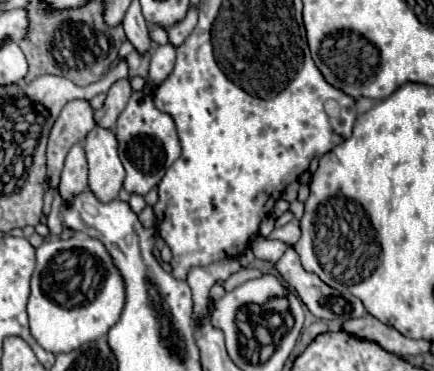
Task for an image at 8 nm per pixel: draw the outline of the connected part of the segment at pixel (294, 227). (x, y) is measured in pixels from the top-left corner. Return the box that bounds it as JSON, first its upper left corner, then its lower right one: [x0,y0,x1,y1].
[269,222,301,246]

